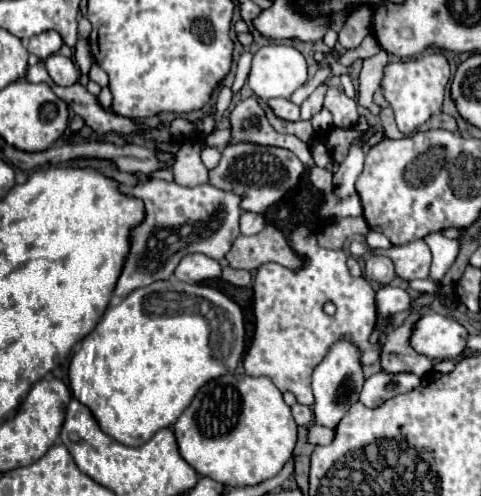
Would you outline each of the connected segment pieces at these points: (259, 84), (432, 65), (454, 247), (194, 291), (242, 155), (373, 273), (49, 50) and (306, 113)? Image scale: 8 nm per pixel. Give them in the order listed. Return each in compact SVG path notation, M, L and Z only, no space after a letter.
M292 44L262 46L248 74L248 86L262 100L288 98L306 80L306 60Z
M426 52L406 62L390 62L386 66L382 90L384 90L384 98L390 102L394 110L396 124L402 134L412 134L416 126L420 126L434 112L440 110L448 80L450 80L450 66L440 52Z
M428 234L426 238L426 244L432 252L432 268L430 268L430 278L432 280L438 280L448 272L448 268L452 266L456 254L458 254L458 240L450 240L450 238L444 238L442 234Z
M160 280L134 290L102 316L72 356L68 380L72 396L90 408L102 432L124 446L142 446L154 432L178 420L200 386L212 378L234 372L245 351L245 323L236 302L208 286Z
M228 144L216 168L208 172L208 184L242 196L242 210L266 212L288 190L292 190L304 172L302 162L288 150L260 144Z
M368 256L364 264L364 276L378 284L390 284L396 278L394 264L386 256Z
M46 30L46 32L42 32L42 34L30 38L28 52L36 54L40 60L46 60L48 56L56 54L62 46L64 46L62 36L60 36L56 30Z
M322 88L314 90L314 92L302 102L302 106L300 106L300 118L302 118L302 120L310 120L316 112L320 112L320 108L322 108Z

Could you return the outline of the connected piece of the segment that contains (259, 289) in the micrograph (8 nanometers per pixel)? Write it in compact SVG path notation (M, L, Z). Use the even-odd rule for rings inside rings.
M306 224L292 230L292 246L306 260L300 270L288 270L278 264L260 266L254 280L254 316L256 330L252 344L244 356L248 376L266 376L282 392L290 390L300 404L314 402L310 376L316 364L326 356L328 346L338 338L348 338L364 354L362 364L378 358L378 344L370 344L372 330L378 320L374 288L366 278L352 278L346 268L346 254L318 246L316 234ZM326 300L336 304L336 314L326 316L322 306Z

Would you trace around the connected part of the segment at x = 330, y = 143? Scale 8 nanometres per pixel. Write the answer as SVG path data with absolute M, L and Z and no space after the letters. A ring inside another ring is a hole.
M332 128L328 138L326 138L326 148L332 154L332 160L340 164L350 150L350 144L358 140L358 130L356 128Z

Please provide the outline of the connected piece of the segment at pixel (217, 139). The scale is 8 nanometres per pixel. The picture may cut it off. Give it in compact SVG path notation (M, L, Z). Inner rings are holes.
M226 128L226 130L216 130L214 134L208 134L206 136L206 142L210 144L210 146L218 146L220 150L230 142L230 128Z

